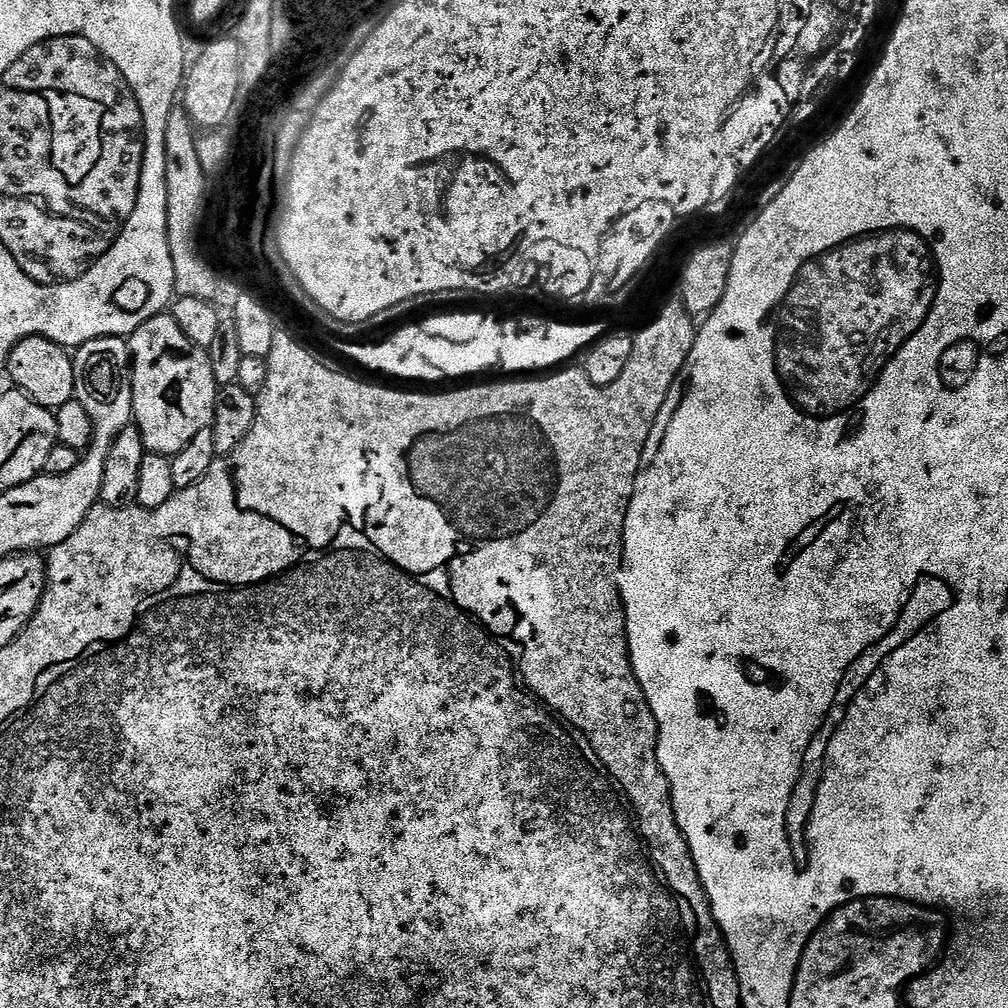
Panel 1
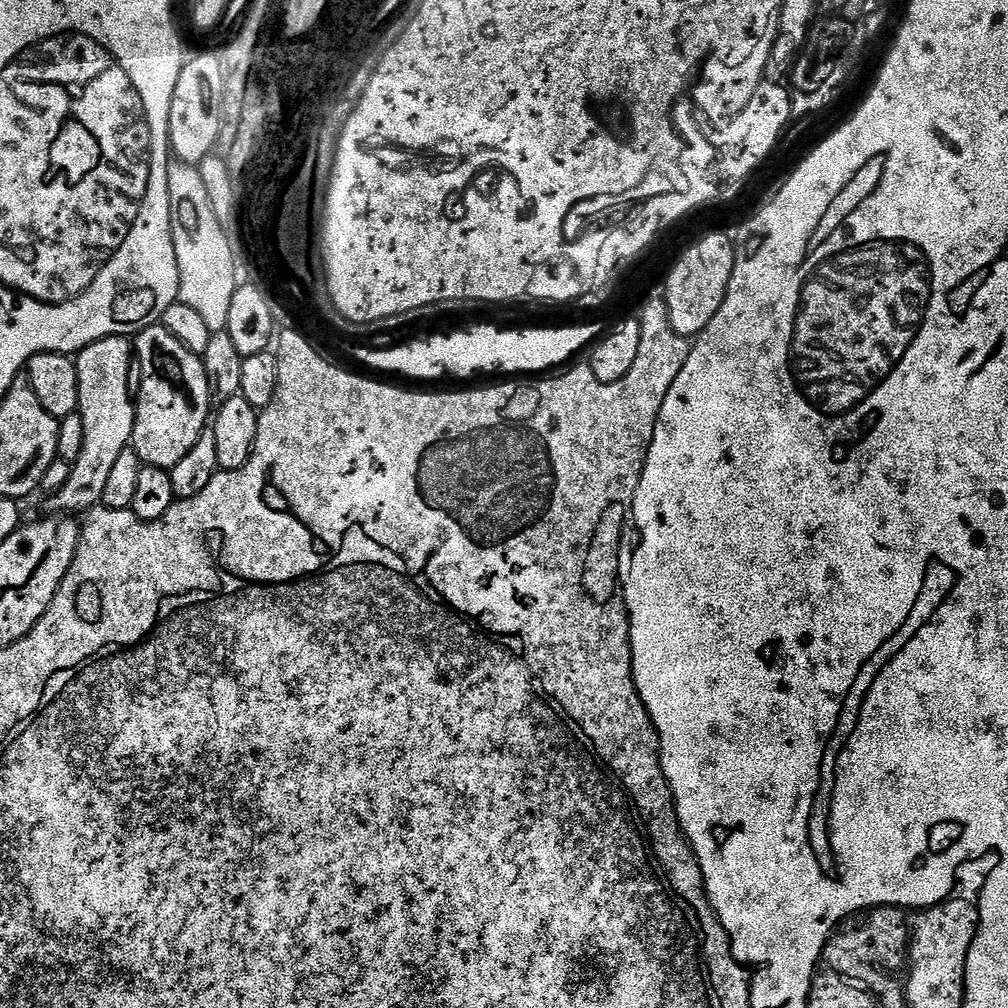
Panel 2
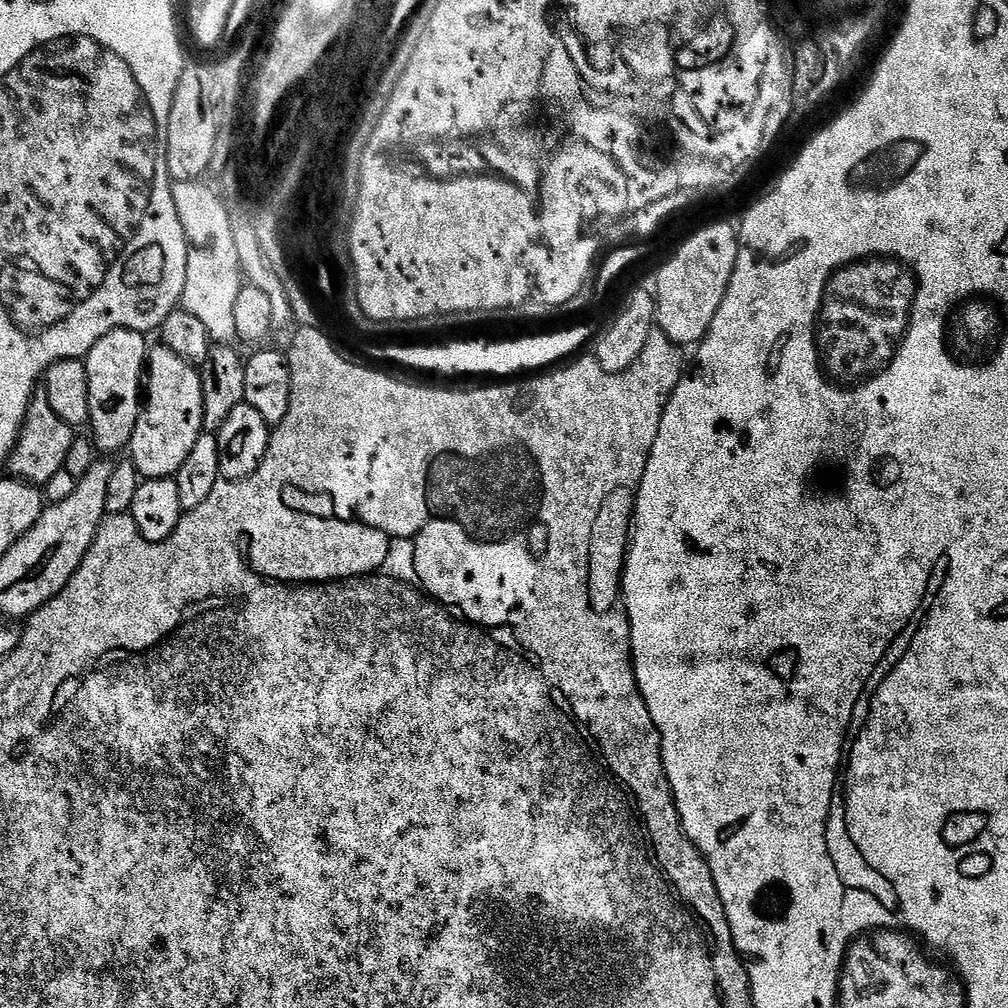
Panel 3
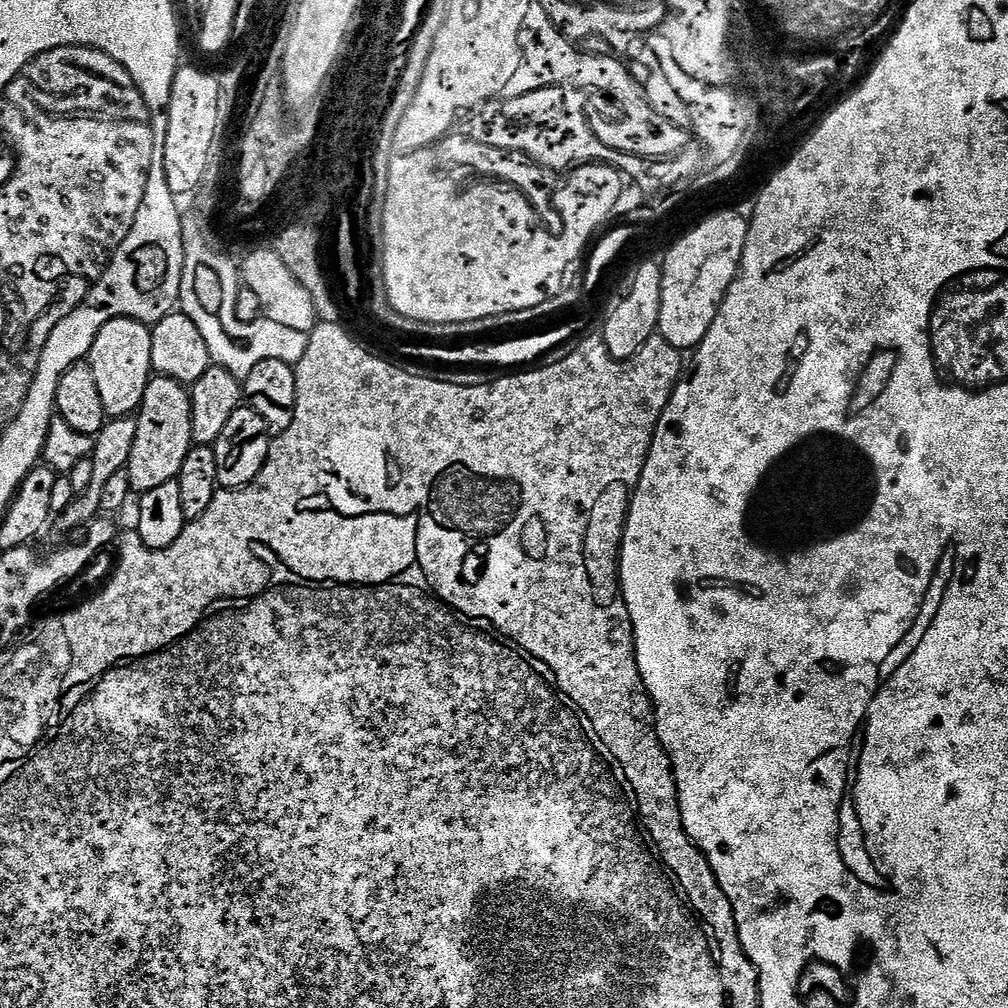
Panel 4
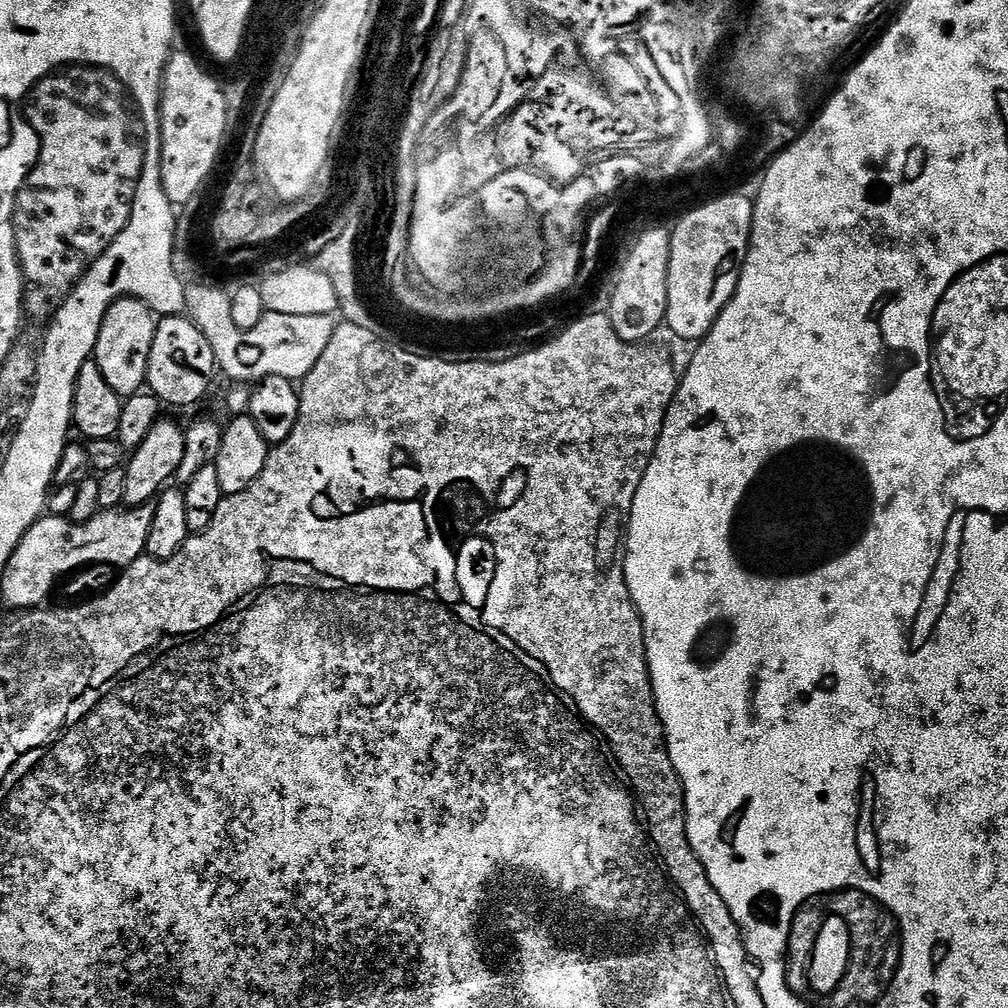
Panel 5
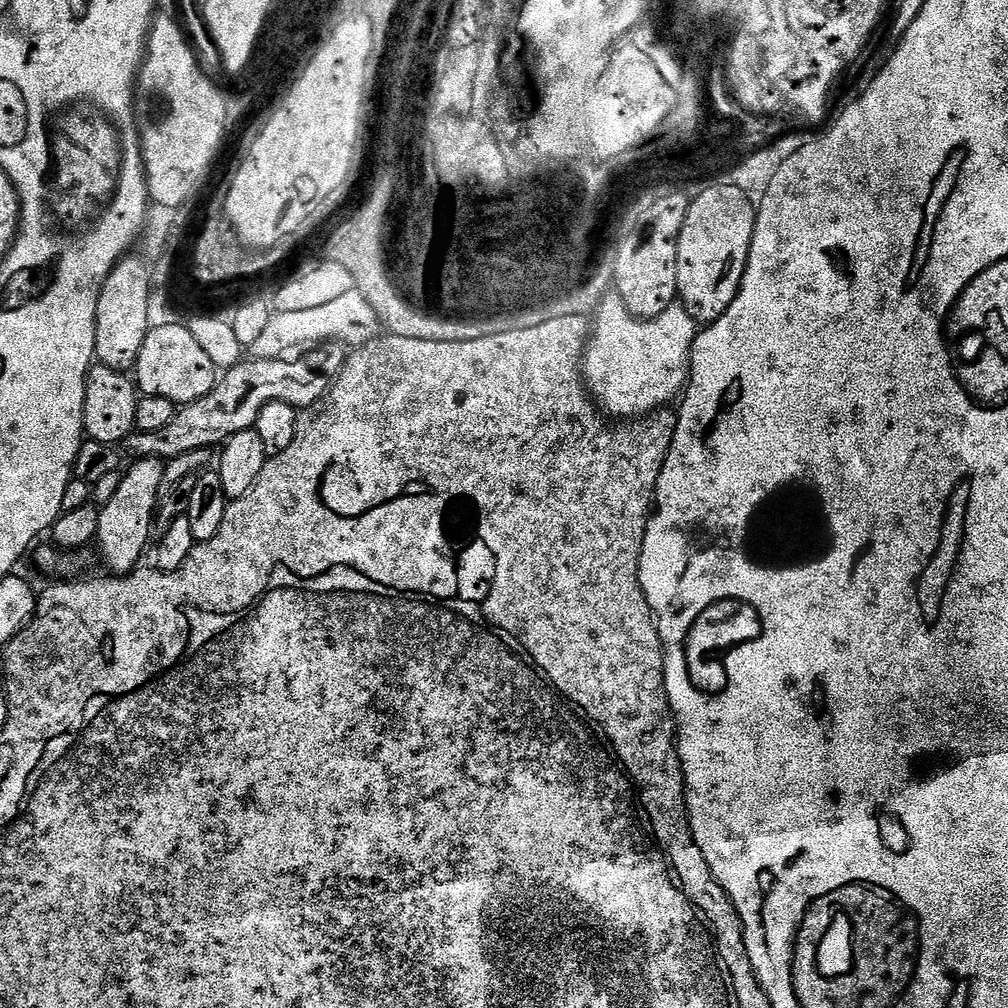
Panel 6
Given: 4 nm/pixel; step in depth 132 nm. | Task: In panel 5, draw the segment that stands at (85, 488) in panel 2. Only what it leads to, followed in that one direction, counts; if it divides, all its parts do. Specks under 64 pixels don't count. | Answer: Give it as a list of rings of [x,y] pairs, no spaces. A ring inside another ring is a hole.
[[[135,296],[115,300],[106,310],[102,326],[98,330],[94,359],[98,370],[102,370],[102,378],[106,378],[106,382],[121,398],[133,396],[145,387],[150,346],[154,342],[157,323],[156,313]]]

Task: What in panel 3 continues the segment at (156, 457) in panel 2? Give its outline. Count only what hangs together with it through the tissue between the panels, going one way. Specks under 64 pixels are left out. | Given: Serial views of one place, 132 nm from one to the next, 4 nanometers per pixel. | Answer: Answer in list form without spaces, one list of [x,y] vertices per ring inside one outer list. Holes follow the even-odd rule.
[[[153,347],[146,365],[146,395],[134,426],[130,459],[144,480],[167,480],[190,458],[194,442],[204,432],[201,373],[174,350]],[[194,368],[194,369],[192,369]],[[132,452],[132,453],[131,453]]]

